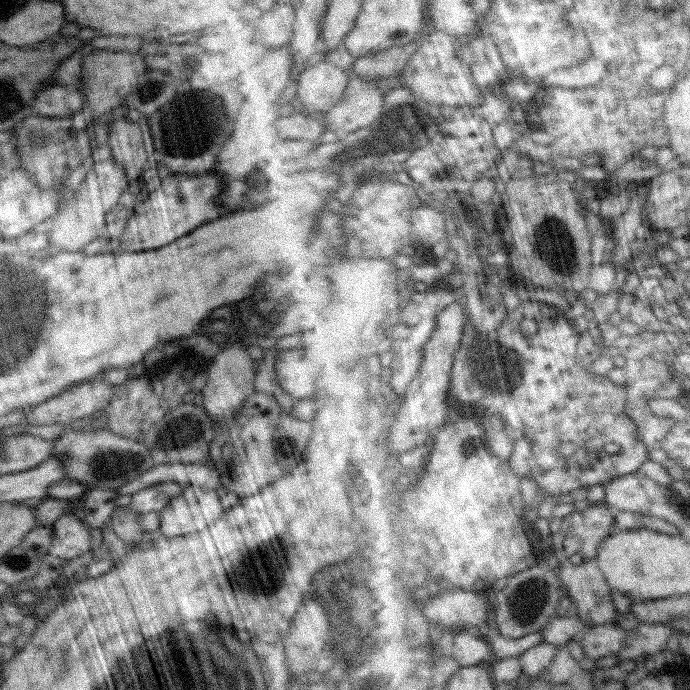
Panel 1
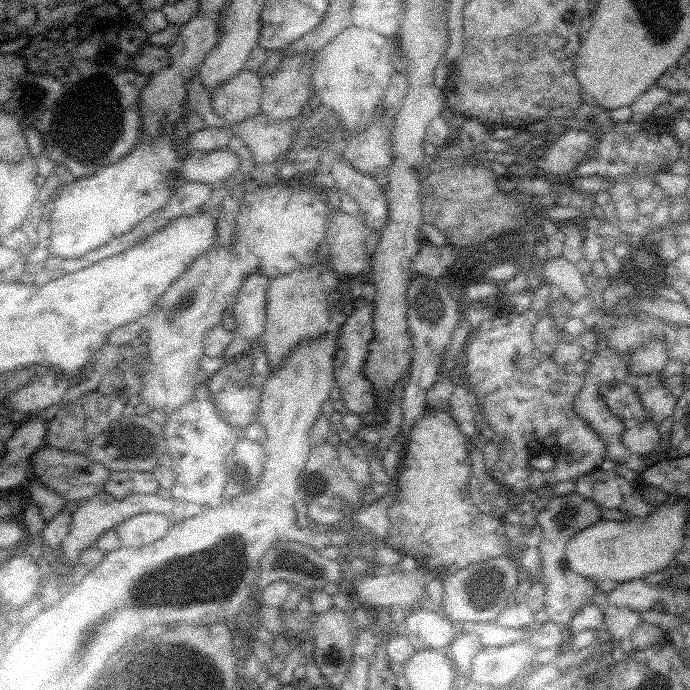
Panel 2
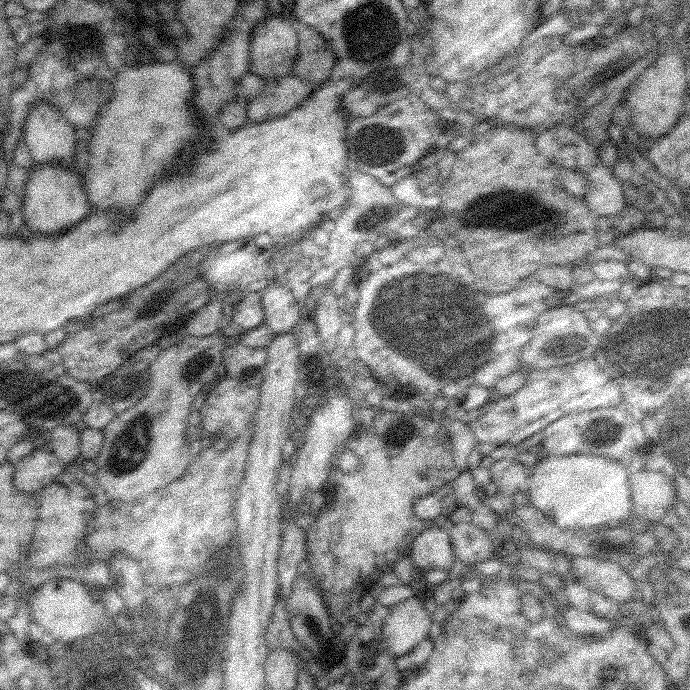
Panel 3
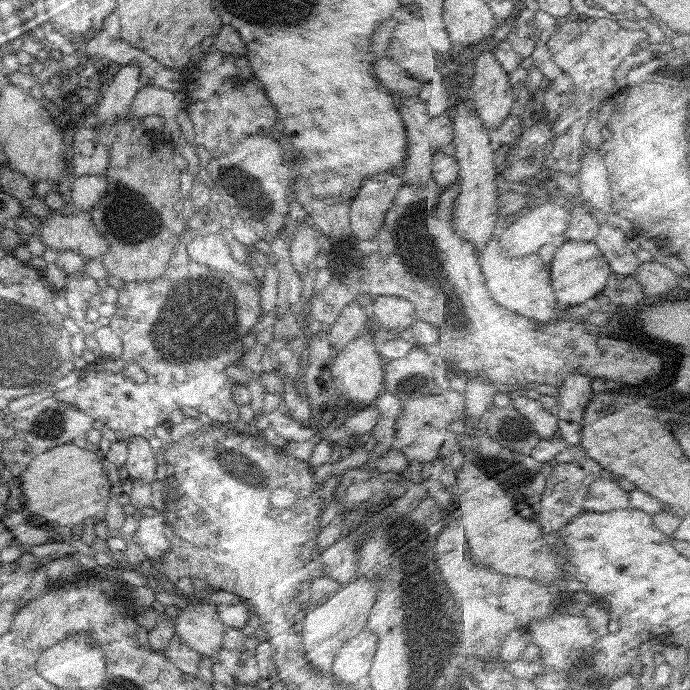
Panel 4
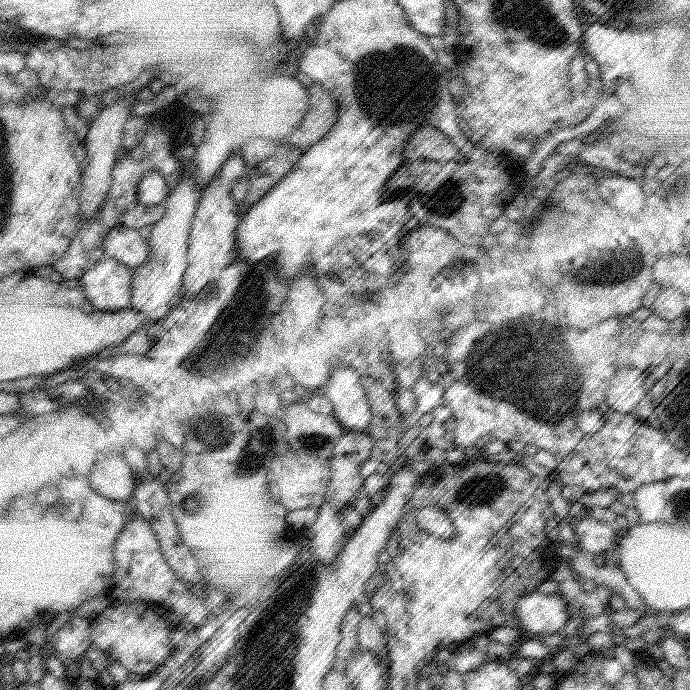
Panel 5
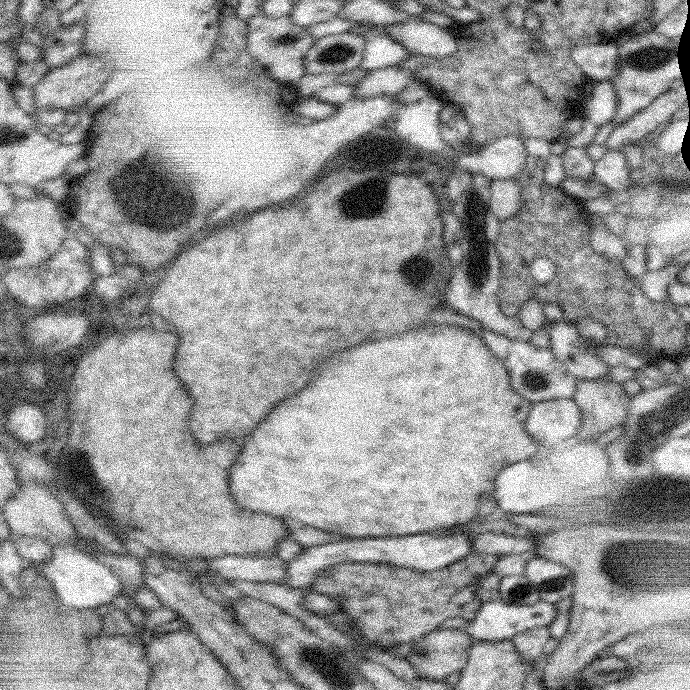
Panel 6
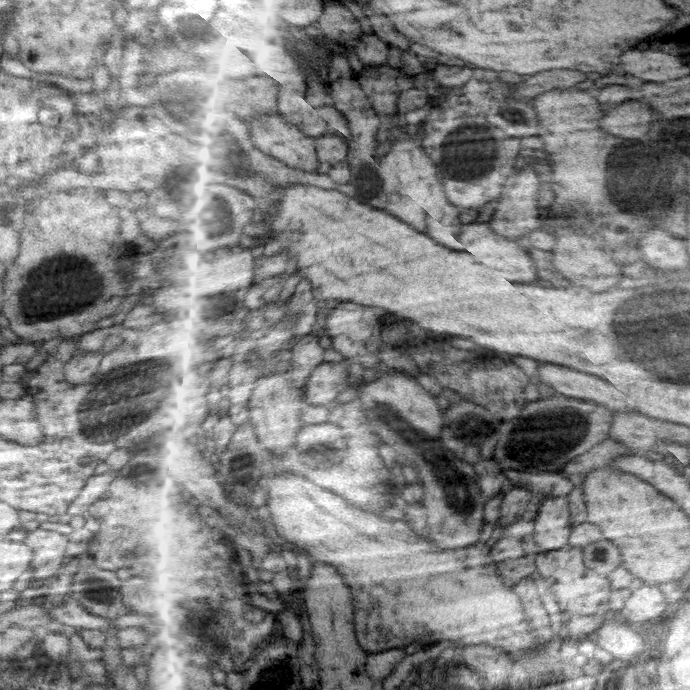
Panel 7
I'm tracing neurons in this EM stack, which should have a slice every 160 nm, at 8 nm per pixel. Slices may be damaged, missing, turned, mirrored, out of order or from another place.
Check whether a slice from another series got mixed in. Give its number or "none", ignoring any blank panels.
6

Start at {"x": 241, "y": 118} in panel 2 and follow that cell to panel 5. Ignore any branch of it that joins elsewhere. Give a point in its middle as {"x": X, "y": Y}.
{"x": 283, "y": 103}

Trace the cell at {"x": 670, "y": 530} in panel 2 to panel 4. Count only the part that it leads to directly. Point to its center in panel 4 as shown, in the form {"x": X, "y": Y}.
{"x": 66, "y": 486}

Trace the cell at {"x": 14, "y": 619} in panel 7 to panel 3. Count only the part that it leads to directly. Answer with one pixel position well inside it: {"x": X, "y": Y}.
{"x": 609, "y": 580}

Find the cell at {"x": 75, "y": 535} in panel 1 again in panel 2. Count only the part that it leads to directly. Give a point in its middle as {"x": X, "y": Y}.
{"x": 18, "y": 580}

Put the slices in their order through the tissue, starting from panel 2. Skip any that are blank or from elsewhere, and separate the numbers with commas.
2, 1, 7, 3, 5, 4

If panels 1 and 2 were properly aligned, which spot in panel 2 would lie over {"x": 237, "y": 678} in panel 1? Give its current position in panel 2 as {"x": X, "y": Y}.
{"x": 203, "y": 678}

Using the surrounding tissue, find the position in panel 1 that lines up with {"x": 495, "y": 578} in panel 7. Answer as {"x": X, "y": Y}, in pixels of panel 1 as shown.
{"x": 129, "y": 570}

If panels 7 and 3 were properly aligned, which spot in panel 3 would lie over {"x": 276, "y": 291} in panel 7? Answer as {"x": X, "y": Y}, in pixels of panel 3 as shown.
{"x": 316, "y": 217}

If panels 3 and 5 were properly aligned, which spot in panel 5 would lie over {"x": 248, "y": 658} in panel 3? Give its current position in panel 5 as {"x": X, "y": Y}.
{"x": 320, "y": 686}

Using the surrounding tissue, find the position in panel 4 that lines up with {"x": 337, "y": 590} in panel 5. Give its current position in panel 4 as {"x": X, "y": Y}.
{"x": 359, "y": 556}

